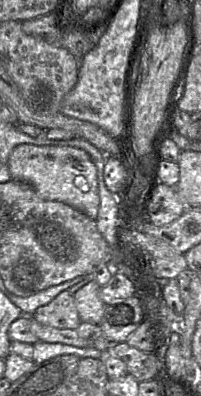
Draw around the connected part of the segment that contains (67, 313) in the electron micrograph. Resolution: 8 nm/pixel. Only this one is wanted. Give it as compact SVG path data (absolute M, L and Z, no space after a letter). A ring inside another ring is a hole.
M67 290L59 293L48 304L37 308L31 316L43 325L59 329L76 330L82 323L76 309L74 295Z

